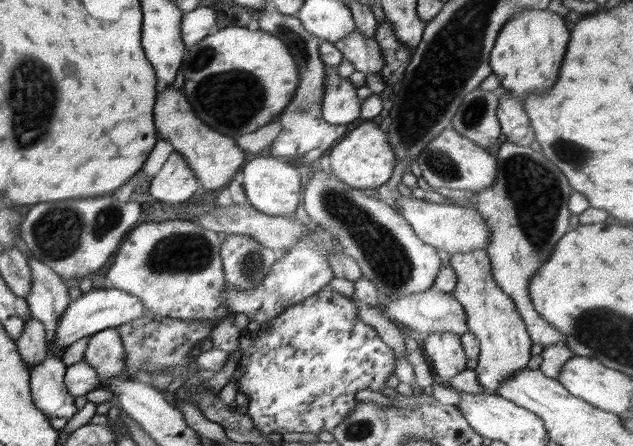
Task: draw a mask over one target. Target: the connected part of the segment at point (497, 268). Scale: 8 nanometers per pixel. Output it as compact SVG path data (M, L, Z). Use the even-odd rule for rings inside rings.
M502 141L497 152L495 185L475 194L476 204L473 206L479 214L483 215L483 219L491 227L491 243L486 249L486 253L492 266L493 278L499 288L505 294L509 294L509 298L513 300L513 304L515 304L515 308L517 308L533 343L540 343L545 347L553 346L553 344L565 344L565 335L543 319L534 309L531 297L529 297L529 282L535 276L535 272L545 265L545 262L548 262L555 244L567 232L567 220L571 214L568 202L574 190L571 190L565 176L543 156L542 152L535 152L530 146L516 146Z

